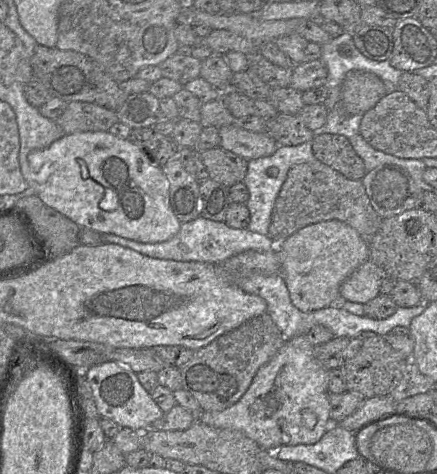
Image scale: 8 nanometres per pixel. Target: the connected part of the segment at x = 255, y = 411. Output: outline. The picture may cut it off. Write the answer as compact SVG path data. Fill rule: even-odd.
M306 336L287 339L276 355L259 368L243 396L222 411L199 411L195 421L242 432L268 451L282 446L312 445L331 425L328 372L313 354Z

